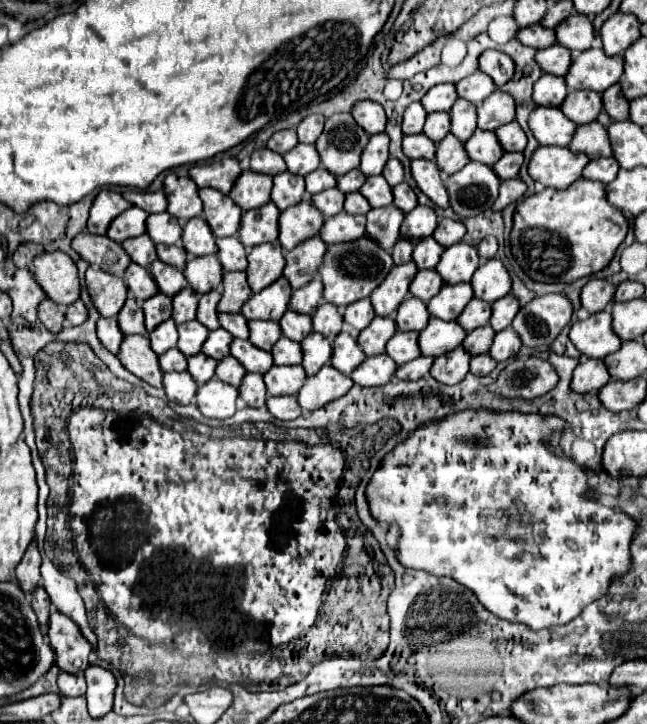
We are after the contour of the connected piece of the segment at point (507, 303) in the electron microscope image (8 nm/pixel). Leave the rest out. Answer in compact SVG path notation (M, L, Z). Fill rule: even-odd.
M507 294L505 298L493 302L493 316L489 320L491 328L495 332L505 330L513 322L513 318L517 316L519 310L521 310L521 304L519 304L519 300L513 294Z

